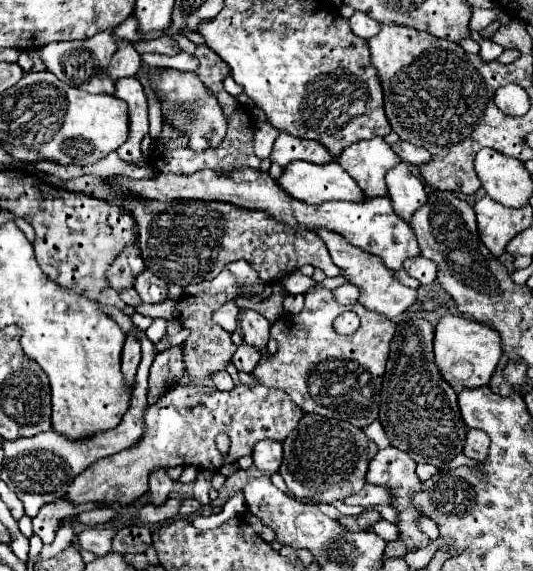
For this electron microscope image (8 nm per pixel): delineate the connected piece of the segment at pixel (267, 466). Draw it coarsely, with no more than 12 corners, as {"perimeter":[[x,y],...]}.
{"perimeter":[[274,440],[256,444],[252,458],[264,474],[278,472],[282,444]]}

